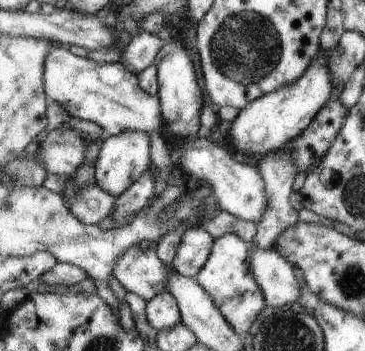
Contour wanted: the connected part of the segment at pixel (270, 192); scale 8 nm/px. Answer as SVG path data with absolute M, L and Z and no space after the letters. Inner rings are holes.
M273 150L270 154L265 154L264 158L260 159L260 164L257 164L256 167L261 177L264 178L264 192L267 194L268 204L265 206L260 220L255 224L256 232L249 243L256 248L265 249L275 244L276 237L297 221L297 212L291 208L287 197L291 193L291 183L298 171L290 155L281 150L278 152Z

